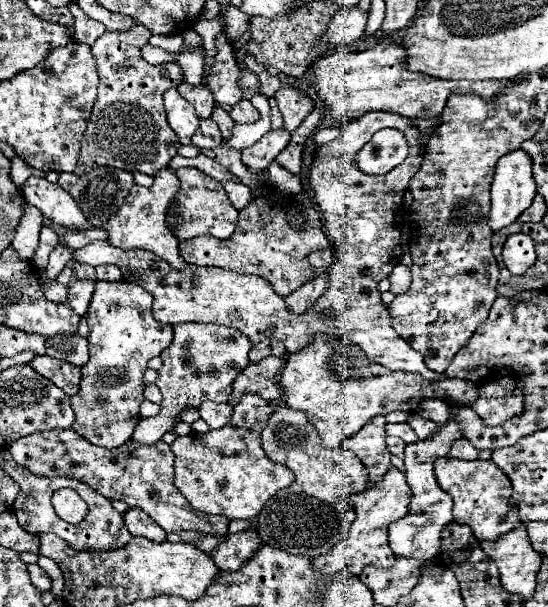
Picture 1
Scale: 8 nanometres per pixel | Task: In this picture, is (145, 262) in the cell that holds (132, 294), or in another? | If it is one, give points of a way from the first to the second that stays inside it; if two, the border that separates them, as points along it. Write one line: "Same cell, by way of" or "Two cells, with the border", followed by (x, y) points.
Two cells, with the border (123, 281), (138, 284), (140, 287), (148, 290), (154, 298), (153, 316), (155, 320), (163, 324), (171, 324), (174, 327)

